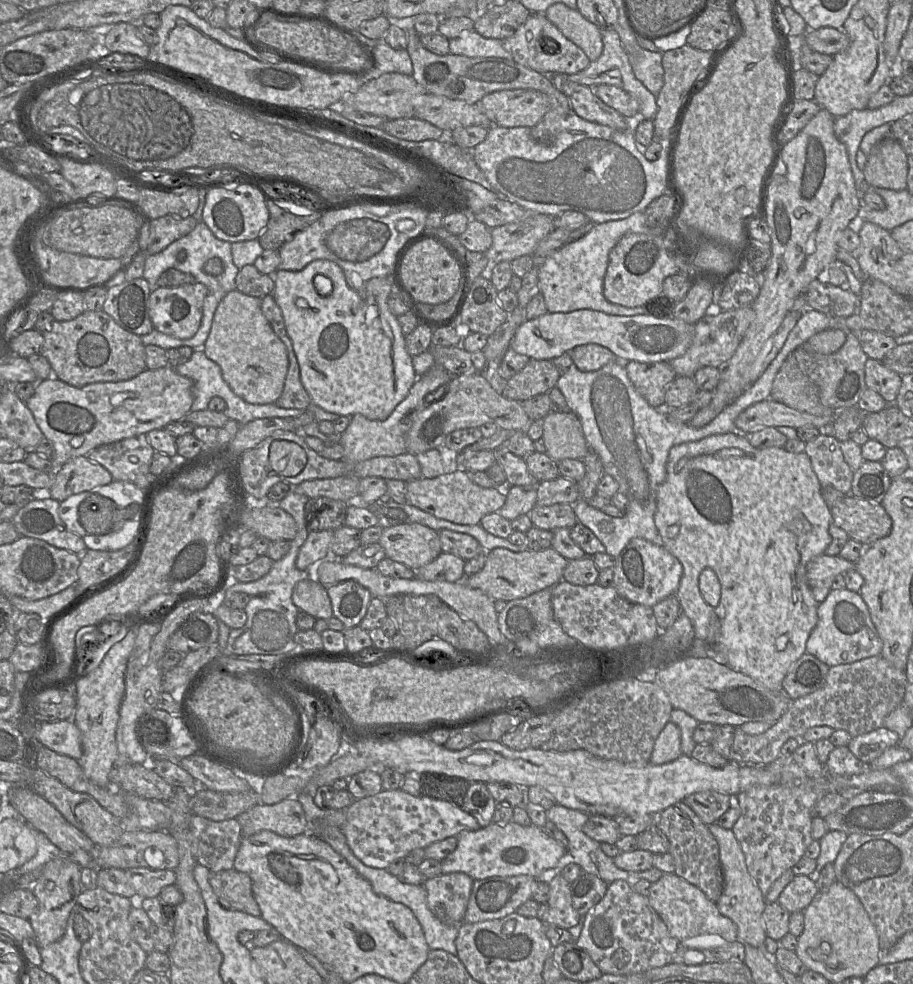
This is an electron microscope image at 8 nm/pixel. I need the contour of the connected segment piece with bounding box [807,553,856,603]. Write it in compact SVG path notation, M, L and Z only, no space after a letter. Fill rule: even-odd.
M823 553L812 558L807 564L807 580L816 601L821 603L827 598L834 577L855 568L855 563L840 556Z

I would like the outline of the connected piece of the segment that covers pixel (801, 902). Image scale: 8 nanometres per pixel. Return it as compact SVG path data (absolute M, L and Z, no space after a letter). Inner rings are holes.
M795 876L784 888L778 904L790 913L803 911L819 893L818 885L809 876Z

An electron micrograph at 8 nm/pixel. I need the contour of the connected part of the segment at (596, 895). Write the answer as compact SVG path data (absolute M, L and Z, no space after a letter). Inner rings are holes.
M581 870L578 877L570 883L573 907L581 917L585 916L604 897L607 887L608 884L599 877Z

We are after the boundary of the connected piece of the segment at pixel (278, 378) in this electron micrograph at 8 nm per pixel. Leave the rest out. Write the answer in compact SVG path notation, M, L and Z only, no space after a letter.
M238 290L228 292L215 311L203 351L219 365L233 392L246 402L274 404L281 396L289 366L288 353L261 311L261 298Z

